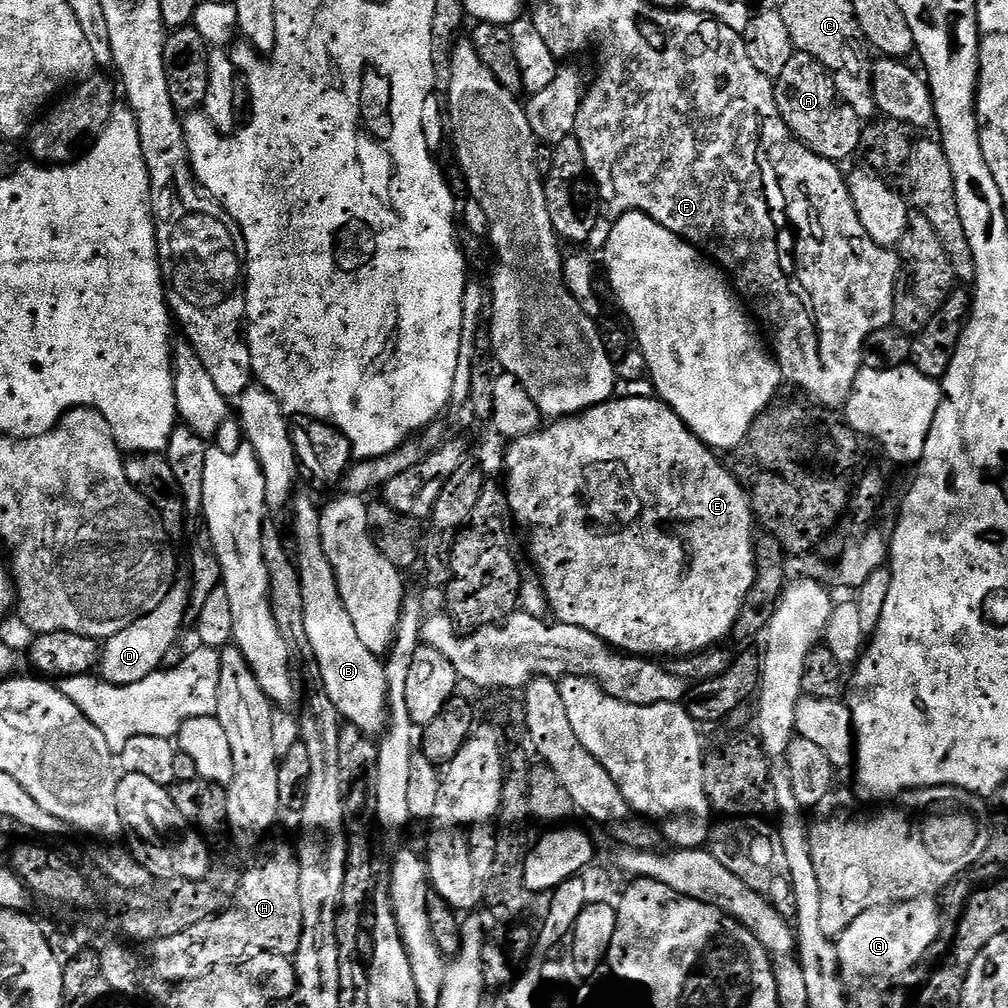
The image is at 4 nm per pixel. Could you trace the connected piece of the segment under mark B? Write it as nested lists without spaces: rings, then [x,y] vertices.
[[[297,495],[290,505],[291,512],[290,528],[296,537],[294,556],[300,569],[302,606],[306,609],[306,638],[310,638],[314,658],[318,658],[326,694],[330,694],[330,702],[334,702],[347,723],[369,734],[383,733],[388,727],[390,715],[384,660],[366,650],[364,643],[358,639],[358,630],[354,630],[350,610],[346,610],[338,590],[334,566],[330,566],[330,558],[326,558],[326,550],[322,546],[321,509],[318,504],[316,508],[314,501]]]

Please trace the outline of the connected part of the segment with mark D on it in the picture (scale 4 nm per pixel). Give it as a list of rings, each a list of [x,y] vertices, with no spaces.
[[[184,578],[177,579],[162,606],[150,610],[150,614],[138,618],[138,622],[126,626],[126,630],[103,641],[98,665],[99,675],[112,684],[129,684],[142,682],[142,678],[154,674],[165,663],[163,660],[171,654],[172,647],[180,636],[180,627],[188,616],[188,600],[191,596],[191,583]]]

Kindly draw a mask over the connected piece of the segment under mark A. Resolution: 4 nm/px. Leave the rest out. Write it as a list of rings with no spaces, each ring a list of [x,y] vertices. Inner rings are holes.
[[[793,51],[782,74],[775,77],[774,87],[778,114],[786,122],[792,135],[811,152],[824,160],[841,162],[840,160],[846,159],[847,156],[861,151],[862,122],[858,114],[854,114],[854,110],[850,110],[850,106],[841,100],[827,70],[810,54]]]

